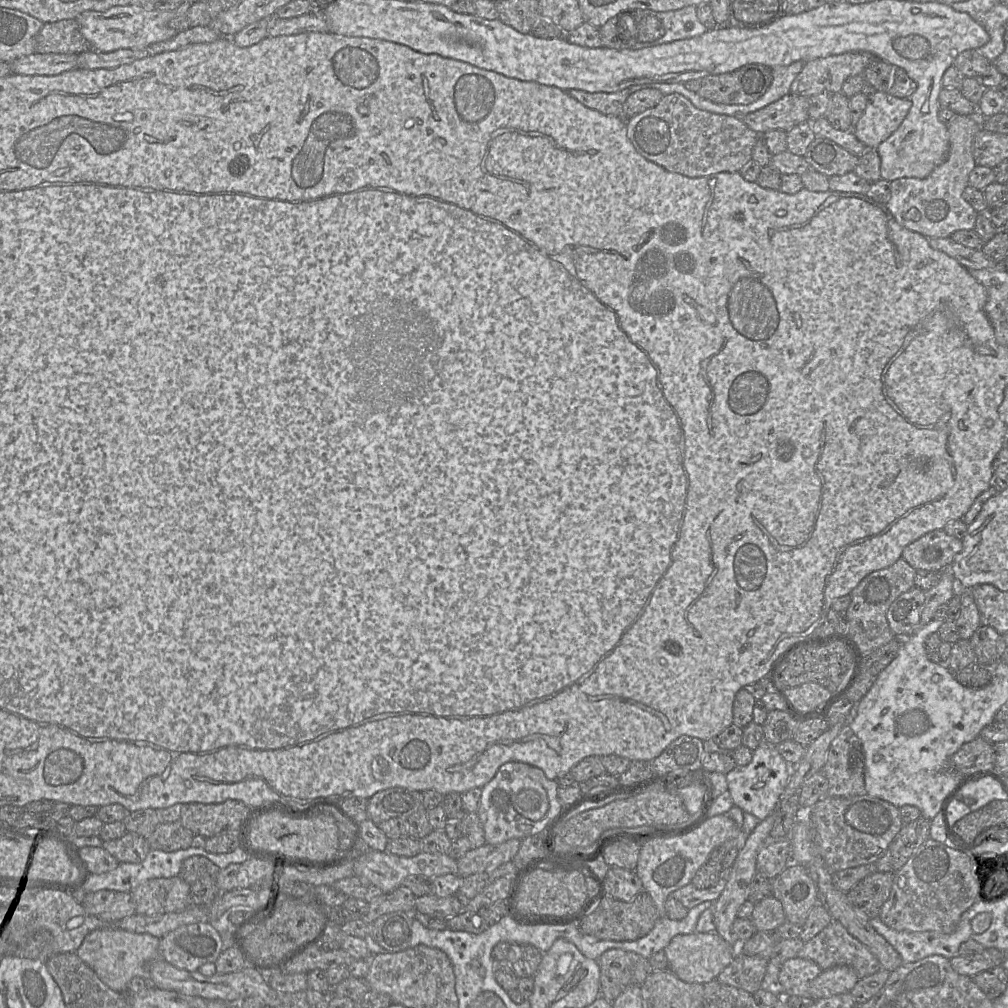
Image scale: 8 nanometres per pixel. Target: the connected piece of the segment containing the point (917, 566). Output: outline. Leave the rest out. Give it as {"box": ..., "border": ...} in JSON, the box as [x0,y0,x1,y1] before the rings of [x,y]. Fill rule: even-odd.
{"box":[902,529,962,572],"border":[[[944,529],[934,530],[907,545],[902,558],[915,570],[943,572],[962,549],[961,539],[947,534]]]}

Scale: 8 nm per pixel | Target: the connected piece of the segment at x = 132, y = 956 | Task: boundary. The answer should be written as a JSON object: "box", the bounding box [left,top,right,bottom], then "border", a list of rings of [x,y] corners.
{"box":[76,928,159,992],"border":[[[103,928],[90,932],[76,950],[78,957],[89,966],[98,978],[115,992],[126,992],[127,985],[134,977],[145,978],[148,981],[149,964],[159,957],[159,938],[149,934],[132,933],[120,928]]]}

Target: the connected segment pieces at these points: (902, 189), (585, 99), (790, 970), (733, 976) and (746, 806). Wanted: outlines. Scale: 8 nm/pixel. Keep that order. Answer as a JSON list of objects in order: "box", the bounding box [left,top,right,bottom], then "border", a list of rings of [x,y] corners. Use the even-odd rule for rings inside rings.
[{"box":[886,114,981,238],"border":[[[955,114],[946,123],[950,150],[946,160],[925,178],[899,178],[890,182],[891,196],[886,203],[895,220],[927,238],[948,238],[958,230],[975,228],[978,212],[963,198],[969,175],[976,166],[972,145],[981,125],[969,116]]]},{"box":[564,89,631,116],"border":[[[579,89],[564,90],[584,106],[608,116],[623,116],[623,107],[631,90],[617,92],[587,92]]]},{"box":[779,957,823,996],"border":[[[795,957],[780,966],[779,981],[785,989],[785,996],[808,996],[810,982],[823,970],[811,959]]]},{"box":[716,950,769,994],"border":[[[738,950],[733,961],[716,978],[720,983],[754,994],[761,988],[769,959],[749,956]]]},{"box":[726,740,792,821],"border":[[[763,740],[753,751],[752,761],[745,766],[737,765],[726,774],[728,791],[735,806],[763,821],[776,809],[780,796],[788,785],[792,767],[777,751],[776,745]]]}]

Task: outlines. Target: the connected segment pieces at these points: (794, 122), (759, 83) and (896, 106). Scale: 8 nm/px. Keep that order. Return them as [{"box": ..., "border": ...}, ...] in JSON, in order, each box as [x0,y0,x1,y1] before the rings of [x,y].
[{"box":[744,93,809,135],"border":[[[791,93],[764,108],[749,113],[744,123],[762,135],[771,130],[789,131],[800,123],[809,121],[809,97]]]},{"box":[697,64,772,105],"border":[[[748,64],[731,72],[701,78],[697,93],[717,104],[746,105],[763,96],[772,79],[772,68]]]},{"box":[854,91,911,148],"border":[[[876,91],[868,98],[866,108],[854,126],[856,138],[867,148],[877,146],[898,129],[911,108],[909,98],[899,98]]]}]

